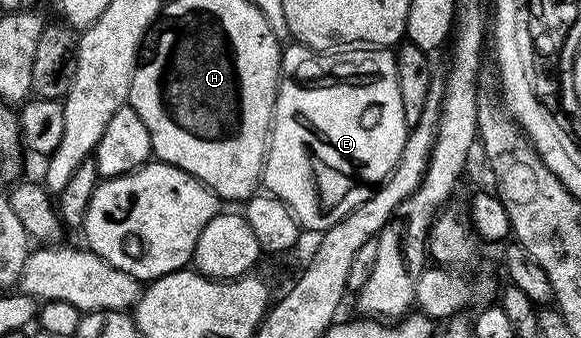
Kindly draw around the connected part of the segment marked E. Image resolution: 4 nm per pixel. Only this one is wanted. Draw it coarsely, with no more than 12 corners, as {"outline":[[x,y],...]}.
{"outline":[[392,50],[281,53],[263,187],[320,233],[411,131]]}

